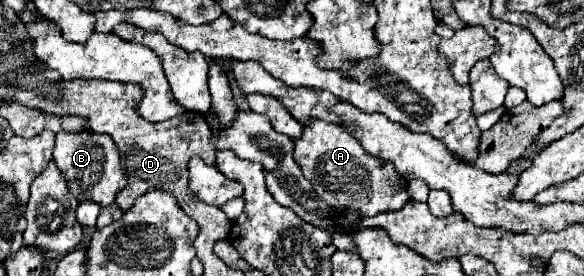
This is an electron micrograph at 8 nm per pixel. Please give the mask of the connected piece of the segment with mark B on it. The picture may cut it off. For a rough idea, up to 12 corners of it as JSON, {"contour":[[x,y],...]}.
{"contour":[[56,133],[54,161],[78,201],[114,203],[128,185],[116,143]]}

